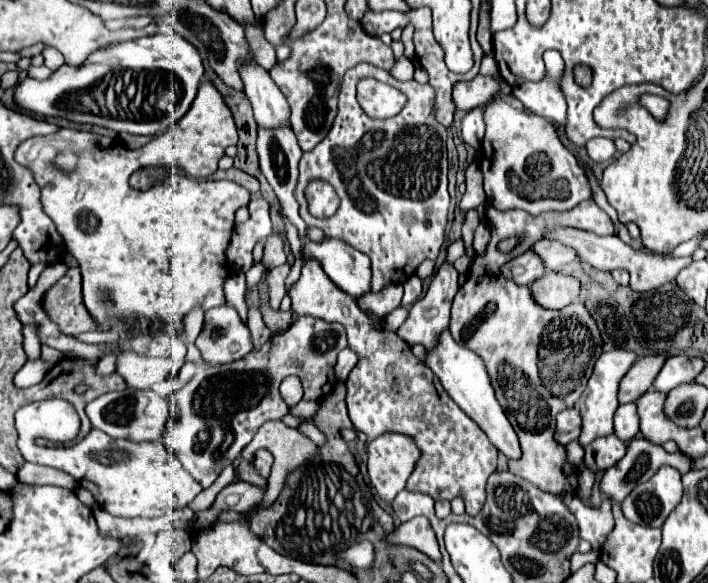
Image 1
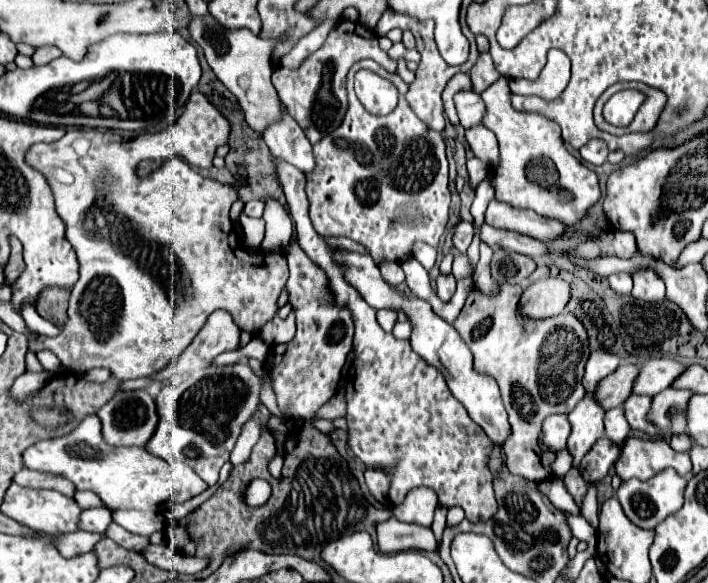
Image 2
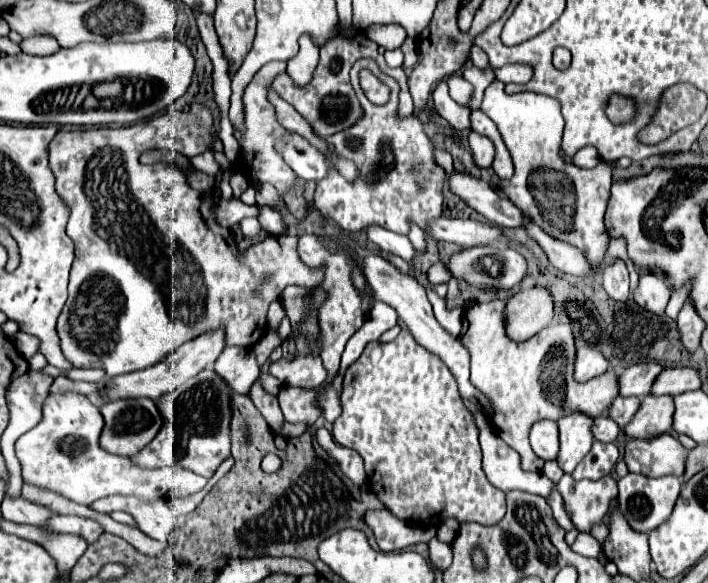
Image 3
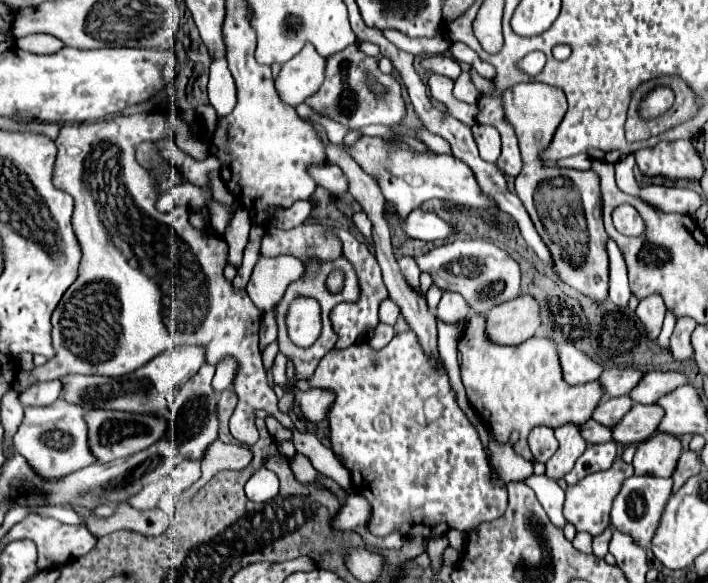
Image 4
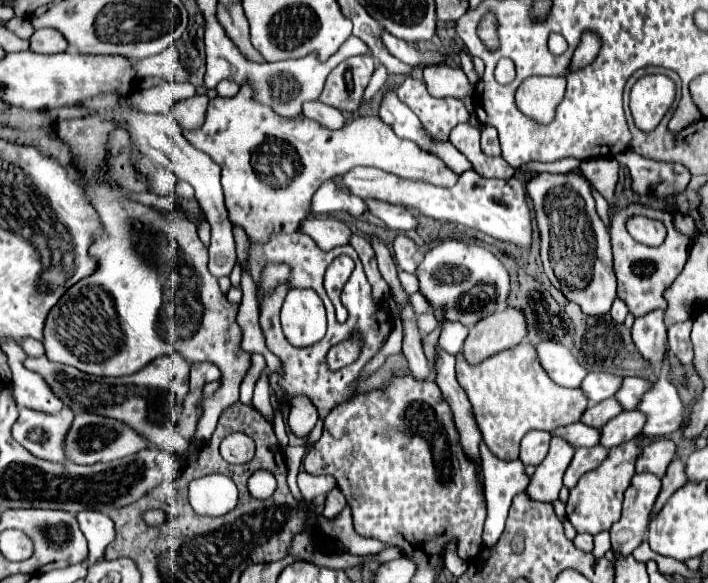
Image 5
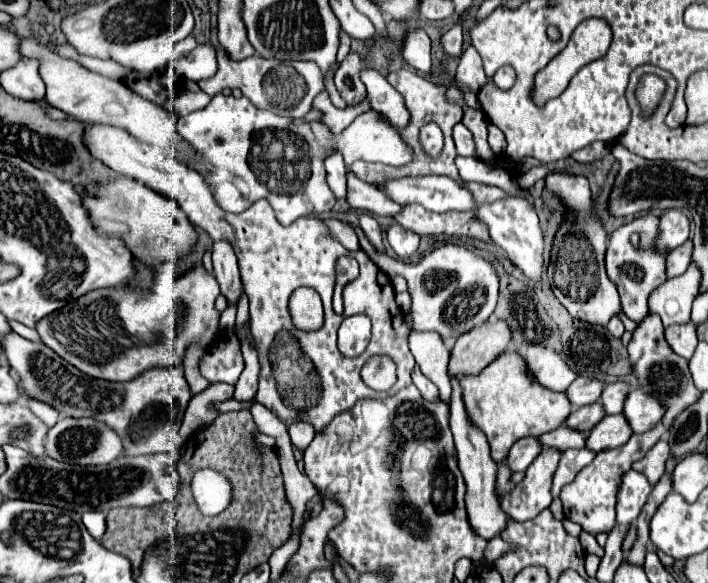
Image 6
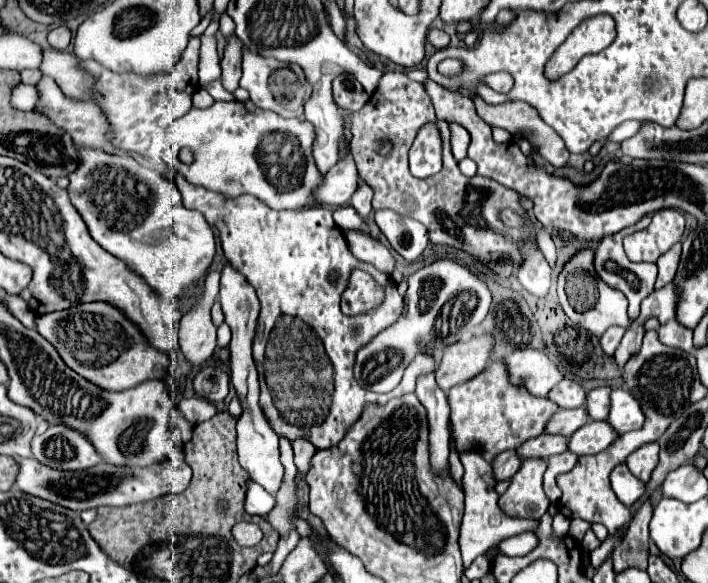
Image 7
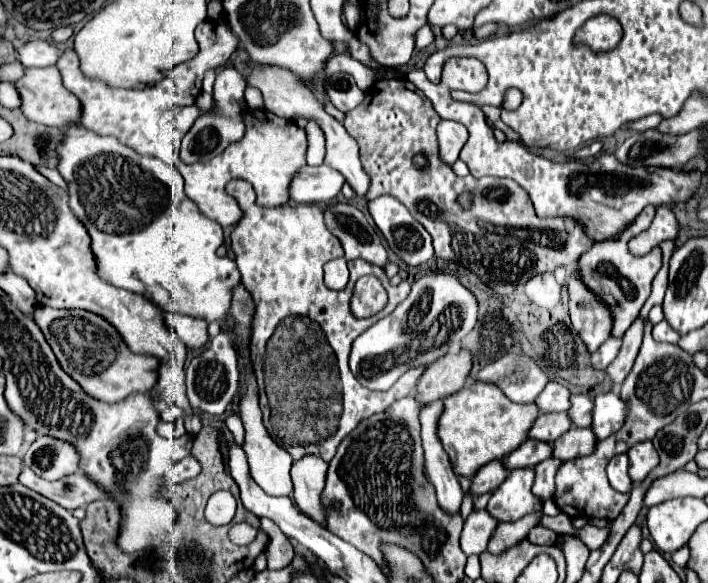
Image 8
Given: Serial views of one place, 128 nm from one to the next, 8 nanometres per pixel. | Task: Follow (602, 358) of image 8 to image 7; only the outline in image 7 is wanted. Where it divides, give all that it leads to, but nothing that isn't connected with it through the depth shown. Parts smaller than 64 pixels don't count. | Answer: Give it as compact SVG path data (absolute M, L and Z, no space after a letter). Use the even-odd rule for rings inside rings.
M610 326L604 334L602 334L602 338L600 338L600 344L602 344L602 350L608 354L608 356L612 356L614 354L614 350L616 350L616 346L620 344L620 340L622 340L622 336L624 336L624 328L620 328L620 326Z

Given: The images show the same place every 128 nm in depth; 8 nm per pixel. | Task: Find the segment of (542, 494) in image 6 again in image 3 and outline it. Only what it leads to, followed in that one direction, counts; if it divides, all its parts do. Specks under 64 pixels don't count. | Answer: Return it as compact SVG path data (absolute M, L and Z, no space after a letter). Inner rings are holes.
M574 412L570 416L564 416L558 426L560 426L560 454L558 454L558 464L564 472L572 472L578 462L590 452L594 434L592 434L592 424L594 420L582 412Z

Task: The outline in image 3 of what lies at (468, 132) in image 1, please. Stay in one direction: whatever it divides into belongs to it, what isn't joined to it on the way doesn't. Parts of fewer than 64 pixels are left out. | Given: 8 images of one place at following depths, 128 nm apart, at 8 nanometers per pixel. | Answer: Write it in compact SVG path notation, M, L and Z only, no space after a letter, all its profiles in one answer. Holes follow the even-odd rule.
M460 74L450 76L450 78L448 78L448 86L450 86L450 90L452 90L452 98L454 98L454 102L460 102L460 106L470 108L472 86L470 86Z

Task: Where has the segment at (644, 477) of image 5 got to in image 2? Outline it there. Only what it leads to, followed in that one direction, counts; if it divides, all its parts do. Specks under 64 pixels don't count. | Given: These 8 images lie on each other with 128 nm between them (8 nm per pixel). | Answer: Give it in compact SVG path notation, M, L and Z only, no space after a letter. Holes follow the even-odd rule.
M666 468L660 474L652 476L650 480L642 482L642 480L628 480L624 482L616 496L624 508L624 514L640 528L656 528L666 516L674 514L680 506L682 506L682 496L684 496L684 488L686 488L686 478L678 476L676 470Z

